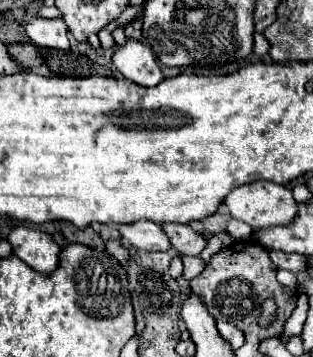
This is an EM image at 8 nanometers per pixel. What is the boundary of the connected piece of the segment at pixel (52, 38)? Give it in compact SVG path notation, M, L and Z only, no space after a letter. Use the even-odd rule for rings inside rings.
M34 18L26 24L28 38L42 46L42 48L56 48L56 50L68 50L68 28L62 18L58 20L46 20L46 18Z

